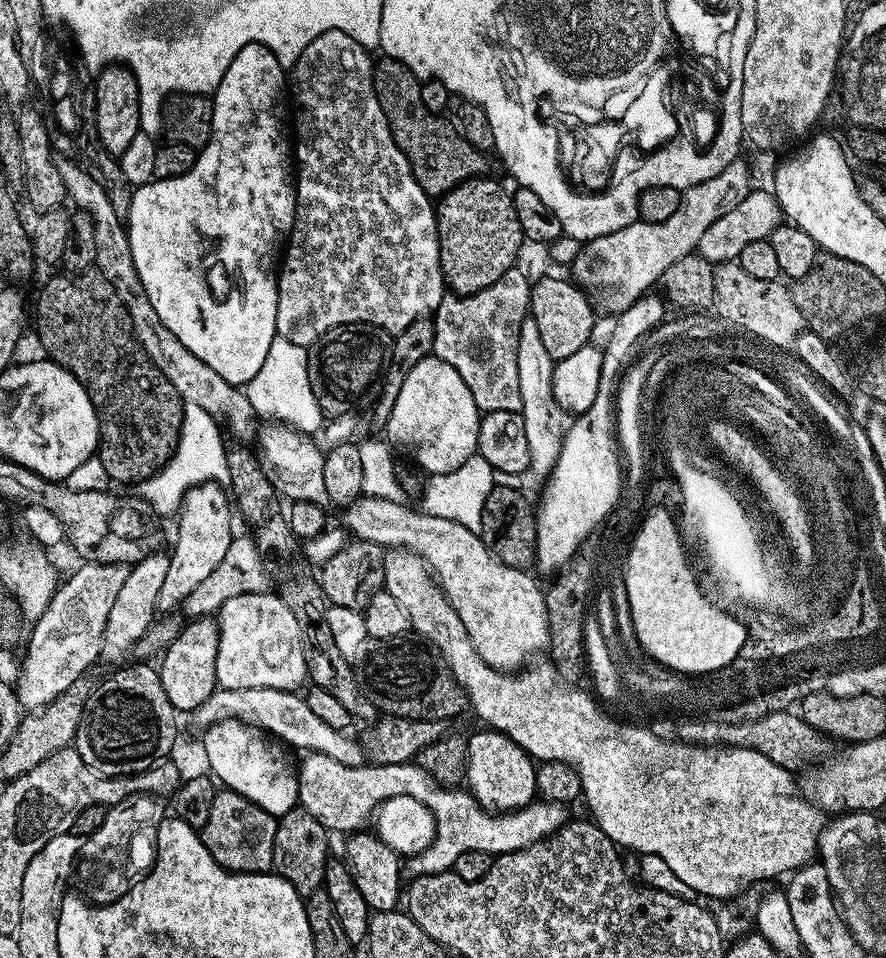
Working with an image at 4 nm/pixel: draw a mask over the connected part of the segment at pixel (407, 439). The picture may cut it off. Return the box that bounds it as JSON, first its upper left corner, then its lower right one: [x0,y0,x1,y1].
[386,354,481,475]

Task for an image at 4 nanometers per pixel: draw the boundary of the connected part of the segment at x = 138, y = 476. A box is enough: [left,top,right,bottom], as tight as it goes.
[36,274,185,485]

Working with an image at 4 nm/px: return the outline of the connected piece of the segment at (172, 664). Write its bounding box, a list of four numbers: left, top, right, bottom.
[158,618,220,714]

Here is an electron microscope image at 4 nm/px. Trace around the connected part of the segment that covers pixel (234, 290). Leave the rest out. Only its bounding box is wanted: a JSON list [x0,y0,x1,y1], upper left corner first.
[126,44,296,386]

